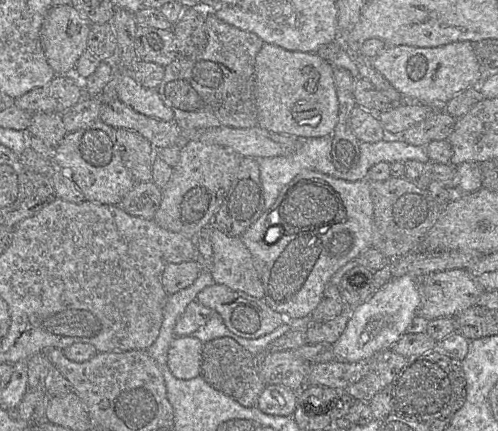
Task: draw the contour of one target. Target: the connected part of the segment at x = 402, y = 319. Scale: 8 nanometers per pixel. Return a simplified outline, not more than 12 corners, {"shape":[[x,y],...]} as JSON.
{"shape":[[391,278],[348,310],[336,361],[366,361],[406,333],[418,279]]}

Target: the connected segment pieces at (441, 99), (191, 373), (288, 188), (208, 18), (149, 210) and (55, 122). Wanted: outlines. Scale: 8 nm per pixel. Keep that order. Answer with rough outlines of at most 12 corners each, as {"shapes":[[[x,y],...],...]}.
{"shapes":[[[473,43],[388,46],[373,67],[406,99],[445,105],[482,82]],[[176,336],[167,364],[178,379],[200,375],[203,343]],[[303,170],[239,236],[268,307],[311,316],[372,247],[368,178]],[[204,10],[207,44],[157,87],[182,133],[257,125],[256,34]],[[136,182],[118,206],[131,216],[151,220],[161,189]],[[34,113],[27,133],[55,149],[67,131],[62,114]]]}

